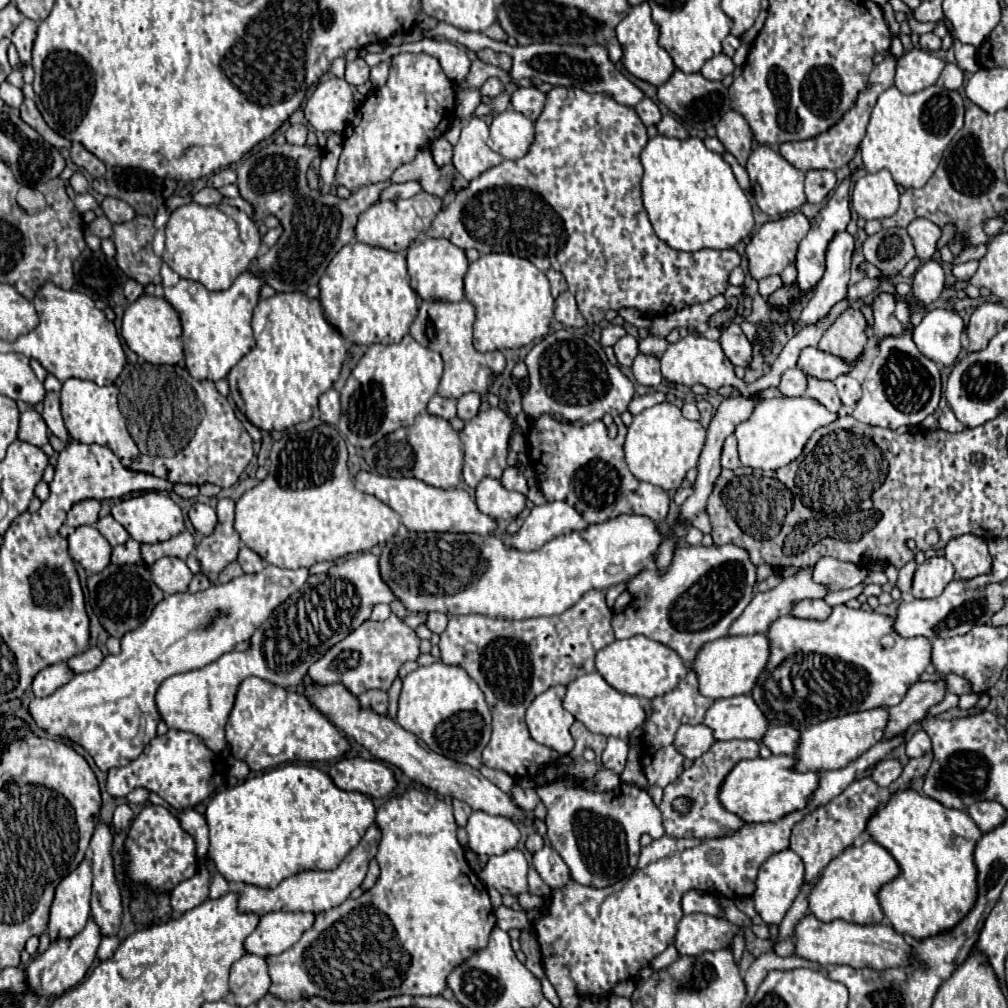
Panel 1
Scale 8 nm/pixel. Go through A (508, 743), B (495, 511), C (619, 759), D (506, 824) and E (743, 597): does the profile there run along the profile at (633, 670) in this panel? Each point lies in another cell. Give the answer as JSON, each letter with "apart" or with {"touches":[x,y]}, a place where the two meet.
{"A":{"touches":[599,651]},"B":"apart","C":"apart","D":"apart","E":{"touches":[657,642]}}

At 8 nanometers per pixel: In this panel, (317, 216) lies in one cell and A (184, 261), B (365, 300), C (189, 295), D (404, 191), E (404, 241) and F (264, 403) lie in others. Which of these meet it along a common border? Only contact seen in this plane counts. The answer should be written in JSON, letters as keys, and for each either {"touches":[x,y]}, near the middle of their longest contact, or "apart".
{"A":{"touches":[254,260]},"B":{"touches":[332,258]},"C":{"touches":[258,275]},"D":{"touches":[382,190]},"E":{"touches":[358,216]},"F":{"touches":[291,291]}}

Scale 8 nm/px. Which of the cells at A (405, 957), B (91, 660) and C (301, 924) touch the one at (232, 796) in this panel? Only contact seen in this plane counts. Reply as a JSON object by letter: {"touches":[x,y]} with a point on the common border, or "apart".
{"A":{"touches":[375,815]},"B":"apart","C":"apart"}

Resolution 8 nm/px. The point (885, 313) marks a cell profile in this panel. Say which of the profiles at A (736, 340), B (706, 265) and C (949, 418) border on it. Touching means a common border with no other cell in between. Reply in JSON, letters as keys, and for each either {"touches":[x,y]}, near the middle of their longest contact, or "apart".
{"A":"apart","B":"apart","C":"apart"}

